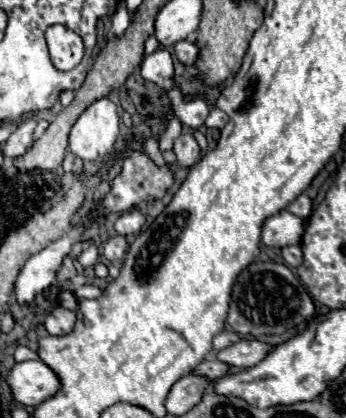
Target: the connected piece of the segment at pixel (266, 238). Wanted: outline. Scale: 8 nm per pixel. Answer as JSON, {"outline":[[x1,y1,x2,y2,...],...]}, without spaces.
{"outline":[[288,209,272,215,264,221,262,227,262,243,268,247,284,247,298,245,304,233,304,221,290,213]]}

